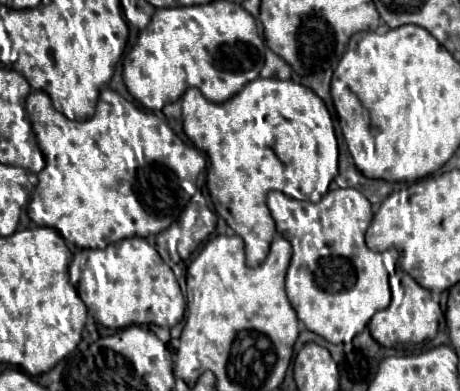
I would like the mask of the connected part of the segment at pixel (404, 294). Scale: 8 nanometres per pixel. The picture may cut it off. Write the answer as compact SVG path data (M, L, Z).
M397 271L392 275L389 278L389 285L392 297L390 305L384 311L378 311L368 323L372 337L384 347L392 347L396 343L422 343L434 339L442 311L440 305L432 299L430 291L420 287L408 273L403 271Z

